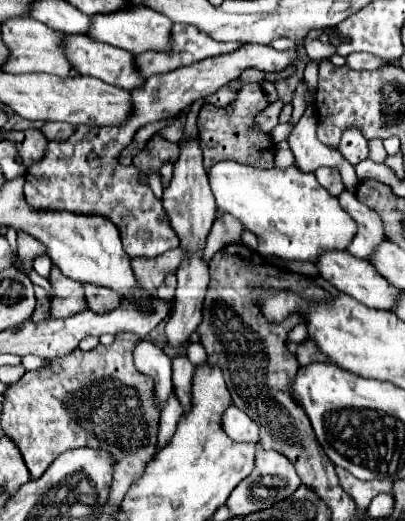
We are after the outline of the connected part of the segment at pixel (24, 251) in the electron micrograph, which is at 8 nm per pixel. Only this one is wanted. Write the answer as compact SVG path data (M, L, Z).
M17 234L17 244L19 244L19 258L27 270L31 270L31 258L35 258L35 254L45 254L43 246L39 246L39 242L35 242L35 238L31 238L29 234L27 236Z

